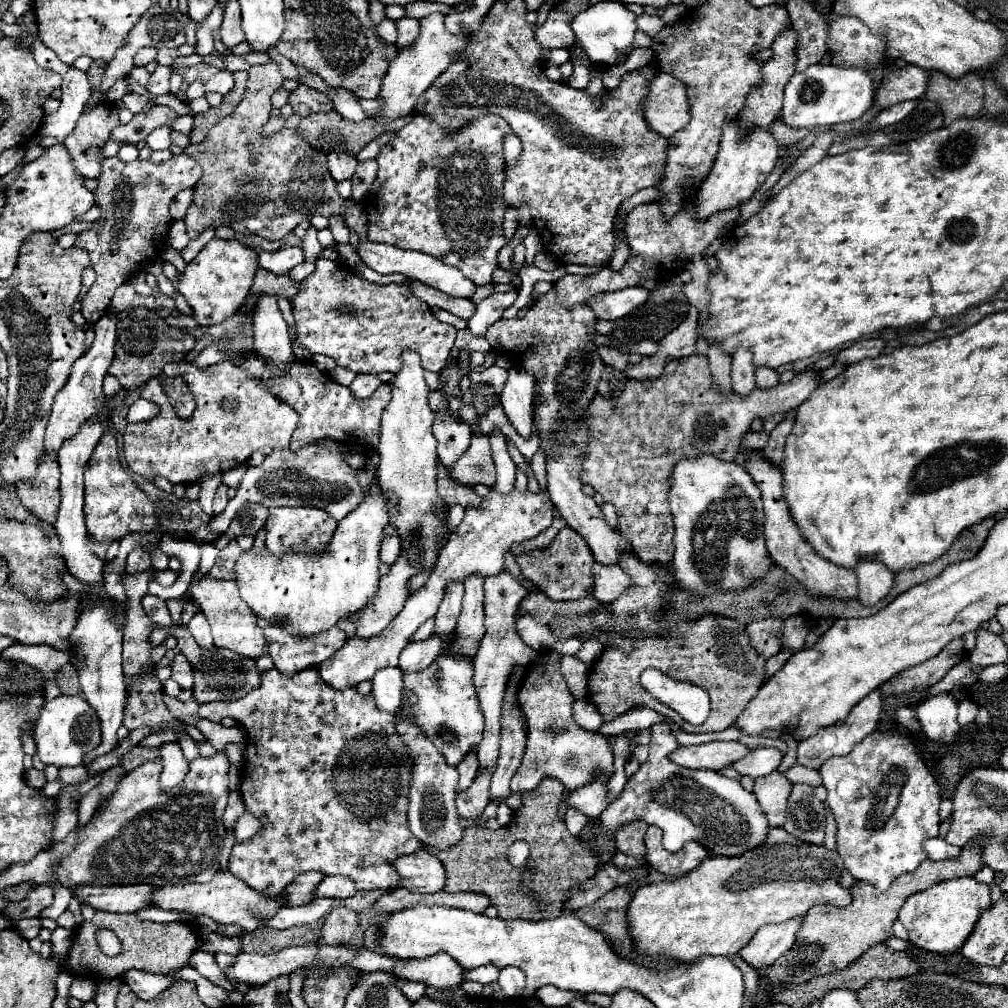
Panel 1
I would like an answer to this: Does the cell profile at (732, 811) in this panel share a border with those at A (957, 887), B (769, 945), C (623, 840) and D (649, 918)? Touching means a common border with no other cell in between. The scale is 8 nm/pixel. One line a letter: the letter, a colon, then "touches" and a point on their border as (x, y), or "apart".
A: apart
B: apart
C: touches (631, 823)
D: touches (743, 852)

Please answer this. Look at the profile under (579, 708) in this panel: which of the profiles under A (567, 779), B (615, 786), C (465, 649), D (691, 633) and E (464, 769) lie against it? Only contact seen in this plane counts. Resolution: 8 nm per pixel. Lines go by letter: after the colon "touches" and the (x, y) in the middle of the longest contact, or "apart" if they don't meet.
A: touches (576, 722)
B: apart
C: apart
D: touches (596, 708)
E: apart

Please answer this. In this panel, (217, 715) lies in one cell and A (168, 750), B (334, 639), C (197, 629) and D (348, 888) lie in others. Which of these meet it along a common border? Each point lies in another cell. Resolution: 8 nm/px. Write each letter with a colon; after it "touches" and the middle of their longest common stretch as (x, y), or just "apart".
A: apart
B: touches (295, 672)
C: apart
D: touches (345, 877)

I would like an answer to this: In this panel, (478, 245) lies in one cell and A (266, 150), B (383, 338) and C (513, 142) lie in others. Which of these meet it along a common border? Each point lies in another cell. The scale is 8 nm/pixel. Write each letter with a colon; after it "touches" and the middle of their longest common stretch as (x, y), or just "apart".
A: touches (366, 219)
B: apart
C: touches (503, 145)

